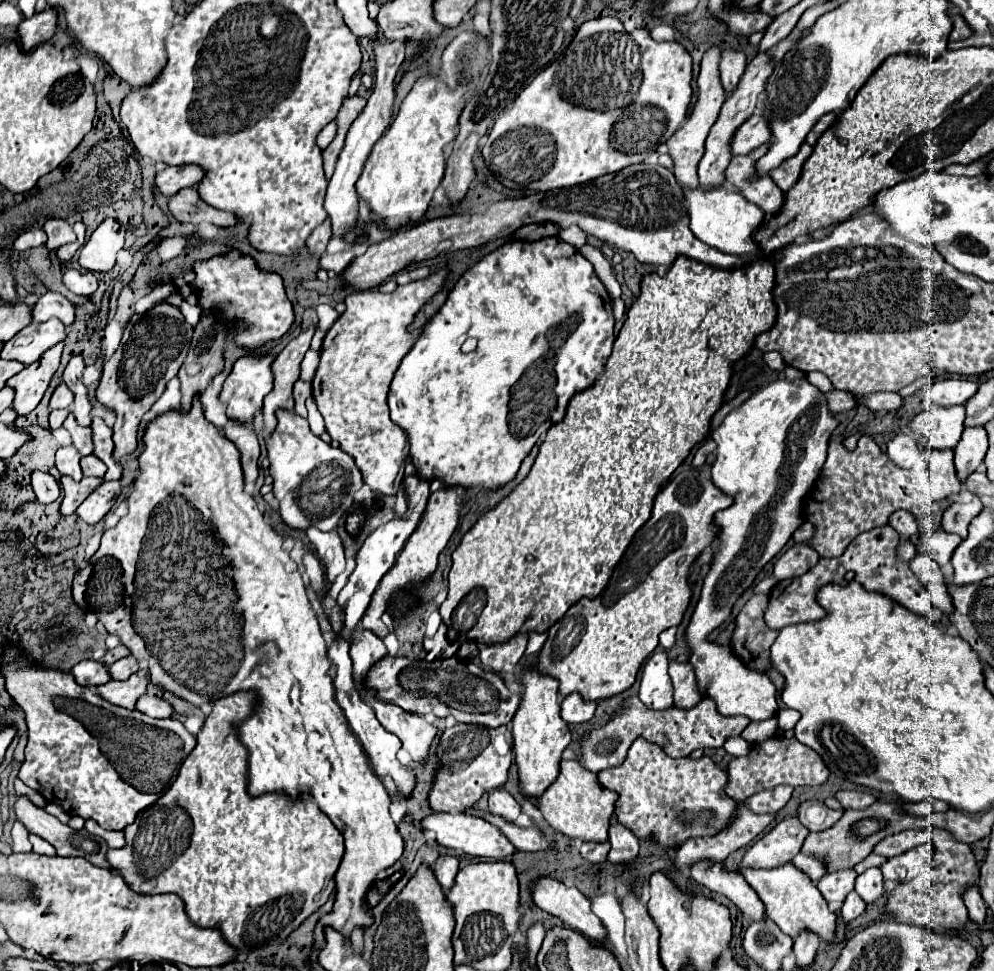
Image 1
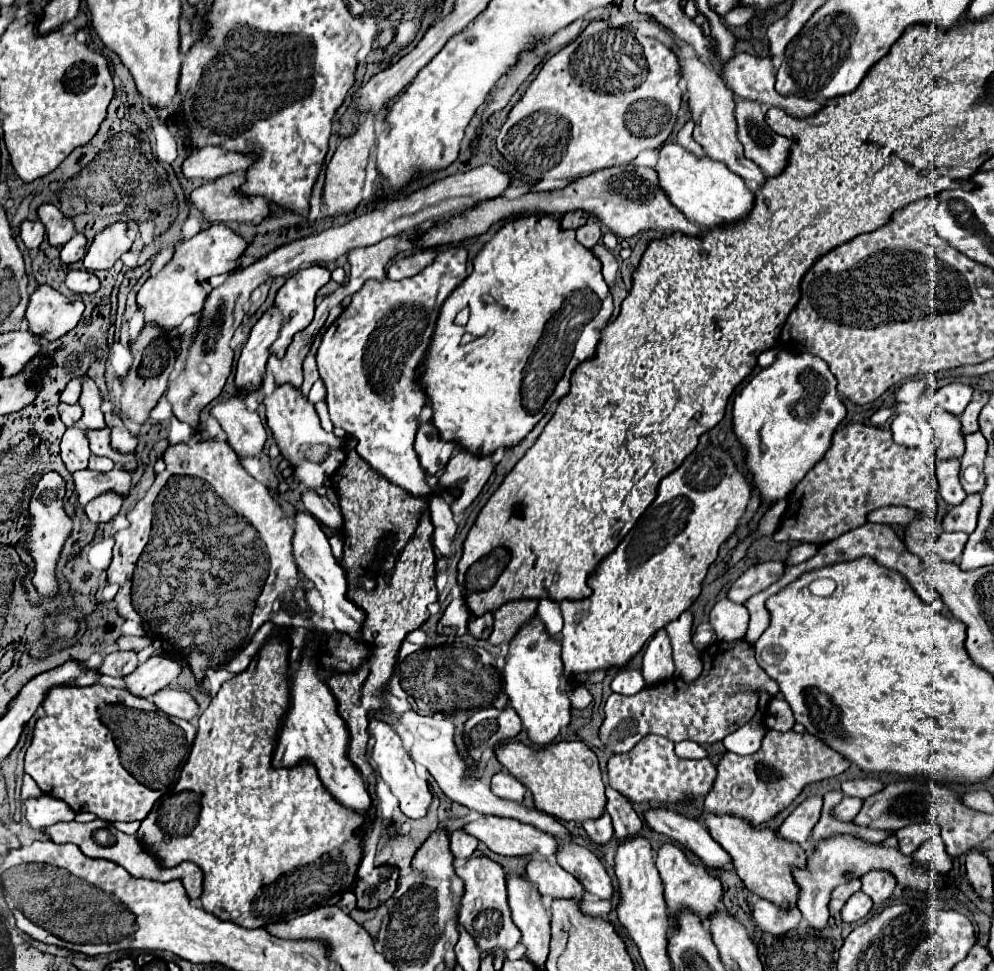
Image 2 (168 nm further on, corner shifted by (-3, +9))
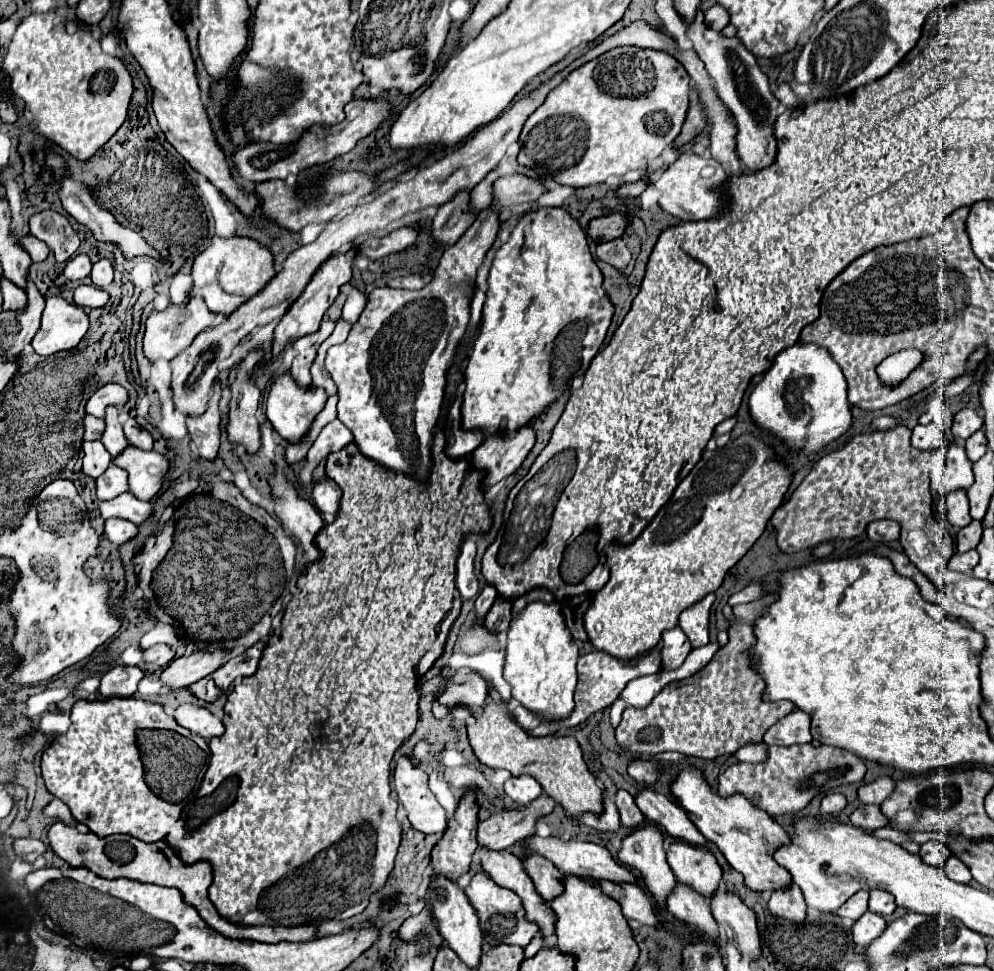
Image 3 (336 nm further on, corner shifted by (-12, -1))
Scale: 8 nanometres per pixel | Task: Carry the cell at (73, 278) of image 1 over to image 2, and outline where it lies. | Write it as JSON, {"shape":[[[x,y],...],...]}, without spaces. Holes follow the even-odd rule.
{"shape":[[[71,270],[67,274],[65,284],[67,284],[69,290],[79,292],[79,294],[83,294],[83,292],[91,294],[91,292],[97,292],[99,290],[97,276],[93,272],[87,272],[87,270]]]}

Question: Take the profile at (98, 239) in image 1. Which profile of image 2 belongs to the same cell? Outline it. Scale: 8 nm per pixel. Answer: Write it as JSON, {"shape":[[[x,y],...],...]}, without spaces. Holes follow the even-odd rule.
{"shape":[[[117,222],[105,228],[101,234],[97,234],[83,258],[85,268],[89,272],[109,270],[121,258],[121,254],[127,252],[133,244],[125,232],[127,232],[127,226],[123,222]]]}

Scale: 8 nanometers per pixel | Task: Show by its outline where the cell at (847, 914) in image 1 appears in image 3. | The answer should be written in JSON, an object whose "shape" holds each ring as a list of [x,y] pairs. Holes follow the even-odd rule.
{"shape":[[[864,912],[852,926],[854,942],[866,948],[874,938],[878,938],[884,932],[884,928],[886,928],[886,922],[882,916],[874,912]]]}

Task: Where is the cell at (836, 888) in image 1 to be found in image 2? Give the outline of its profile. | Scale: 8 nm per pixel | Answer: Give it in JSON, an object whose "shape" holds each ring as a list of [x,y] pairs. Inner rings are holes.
{"shape":[[[855,878],[855,880],[849,880],[847,884],[841,884],[841,886],[837,886],[835,890],[833,890],[833,896],[831,898],[837,898],[837,900],[847,900],[847,898],[851,898],[855,892],[859,892],[861,890],[861,880],[859,878]]]}

